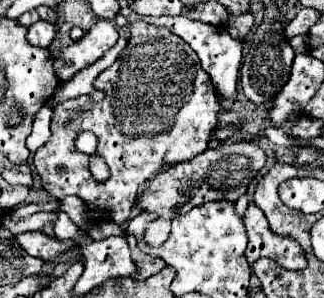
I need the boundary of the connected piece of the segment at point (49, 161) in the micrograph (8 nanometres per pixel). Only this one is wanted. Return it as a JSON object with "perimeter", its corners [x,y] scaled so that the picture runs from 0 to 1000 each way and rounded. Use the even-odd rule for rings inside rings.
{"perimeter":[[[457,77],[401,84],[395,151],[370,178],[364,205],[352,205],[290,265],[290,292],[327,305],[321,339],[290,346],[272,319],[253,319],[167,359],[160,460],[136,493],[123,493],[123,507],[105,513],[105,554],[130,601],[130,628],[148,648],[160,648],[173,668],[241,654],[296,728],[302,721],[309,735],[346,728],[346,742],[370,755],[407,735],[426,648],[444,614],[469,607],[488,587],[488,574],[580,540],[642,493],[648,460],[673,433],[673,393],[685,379],[685,352],[673,339],[667,299],[654,292],[654,265],[642,265],[636,238],[617,225],[617,205],[605,198],[593,158],[580,158],[580,144],[568,144],[549,117],[531,117],[519,97],[475,91]],[[253,440],[284,440],[302,460],[296,520],[315,527],[340,567],[340,594],[327,607],[296,607],[284,594],[272,567],[278,520],[247,513],[228,487],[235,460]]]}

